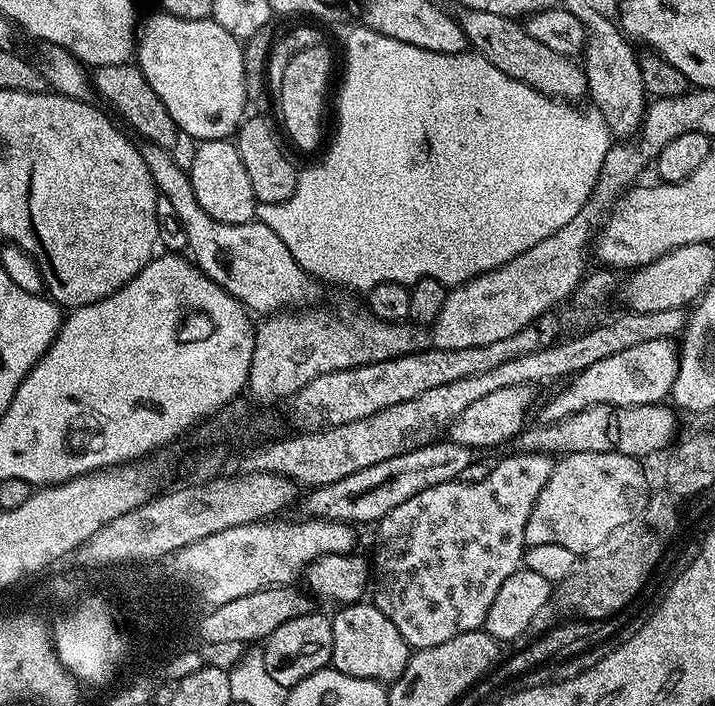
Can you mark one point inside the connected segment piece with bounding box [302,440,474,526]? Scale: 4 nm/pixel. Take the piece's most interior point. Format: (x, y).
(364, 498)

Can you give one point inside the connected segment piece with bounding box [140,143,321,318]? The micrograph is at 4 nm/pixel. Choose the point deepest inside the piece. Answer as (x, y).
(249, 261)

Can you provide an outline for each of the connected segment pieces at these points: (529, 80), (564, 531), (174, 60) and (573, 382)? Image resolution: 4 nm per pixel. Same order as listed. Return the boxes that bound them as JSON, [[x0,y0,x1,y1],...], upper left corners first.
[[458,10,588,102],[525,452,650,554],[135,10,249,142],[539,338,681,422]]

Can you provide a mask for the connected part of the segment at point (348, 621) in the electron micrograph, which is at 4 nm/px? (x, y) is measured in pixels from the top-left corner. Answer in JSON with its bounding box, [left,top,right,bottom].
[331,603,410,682]

